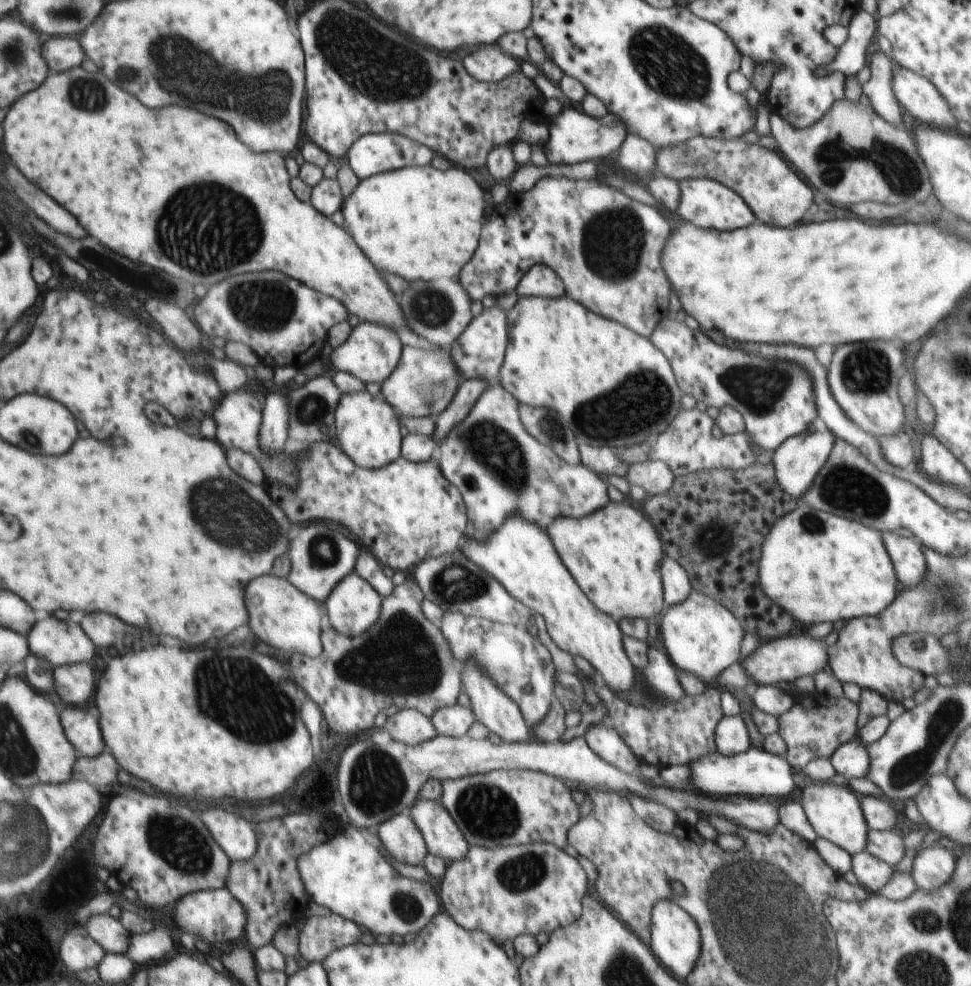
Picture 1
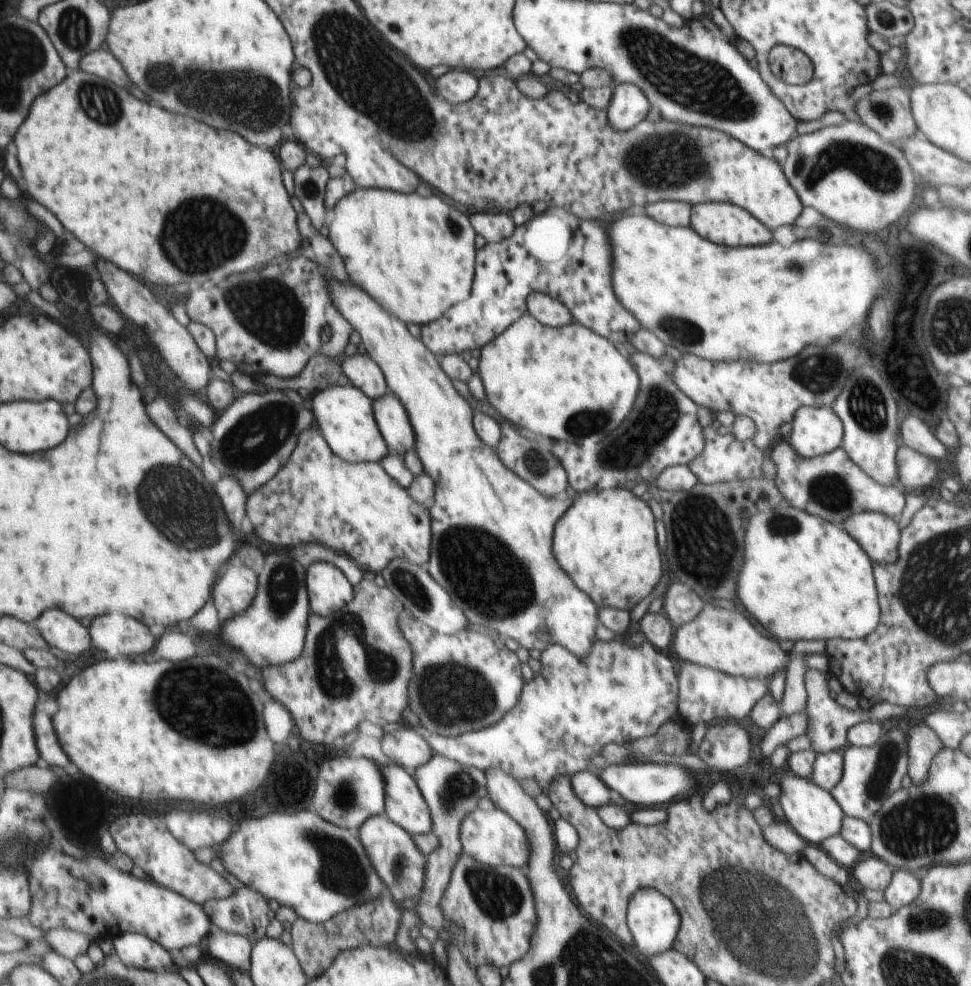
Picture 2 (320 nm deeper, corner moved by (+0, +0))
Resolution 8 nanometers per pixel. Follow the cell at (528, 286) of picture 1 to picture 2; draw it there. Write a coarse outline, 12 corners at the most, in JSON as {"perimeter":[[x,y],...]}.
{"perimeter":[[531,292],[527,312],[543,325],[574,323],[571,312],[550,295]]}

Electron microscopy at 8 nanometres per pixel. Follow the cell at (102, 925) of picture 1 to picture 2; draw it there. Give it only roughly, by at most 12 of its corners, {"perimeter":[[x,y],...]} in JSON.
{"perimeter":[[114,934],[126,966],[176,968],[171,952],[143,934]]}

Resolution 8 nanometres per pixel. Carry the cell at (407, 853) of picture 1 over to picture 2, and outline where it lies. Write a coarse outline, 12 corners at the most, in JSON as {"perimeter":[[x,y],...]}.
{"perimeter":[[384,813],[358,834],[398,904],[425,886],[427,856]]}

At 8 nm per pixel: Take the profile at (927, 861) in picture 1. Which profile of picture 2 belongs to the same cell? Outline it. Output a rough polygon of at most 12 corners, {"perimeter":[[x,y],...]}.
{"perimeter":[[894,870],[883,900],[892,912],[914,902],[921,873]]}

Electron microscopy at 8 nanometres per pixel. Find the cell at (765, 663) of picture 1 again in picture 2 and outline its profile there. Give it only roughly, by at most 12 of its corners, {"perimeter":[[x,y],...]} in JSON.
{"perimeter":[[684,661],[677,712],[688,726],[742,720],[769,692]]}

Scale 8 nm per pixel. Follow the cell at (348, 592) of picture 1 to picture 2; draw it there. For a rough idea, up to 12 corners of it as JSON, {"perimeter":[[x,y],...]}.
{"perimeter":[[335,564],[307,566],[313,613],[327,617],[352,602]]}

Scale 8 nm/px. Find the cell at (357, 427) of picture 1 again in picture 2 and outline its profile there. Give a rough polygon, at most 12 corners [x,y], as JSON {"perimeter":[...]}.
{"perimeter":[[354,385],[312,400],[314,425],[349,463],[389,454],[373,402]]}

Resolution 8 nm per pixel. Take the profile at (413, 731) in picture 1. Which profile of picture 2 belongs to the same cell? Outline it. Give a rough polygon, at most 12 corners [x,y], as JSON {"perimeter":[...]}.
{"perimeter":[[417,728],[386,733],[381,752],[410,774],[433,756]]}

